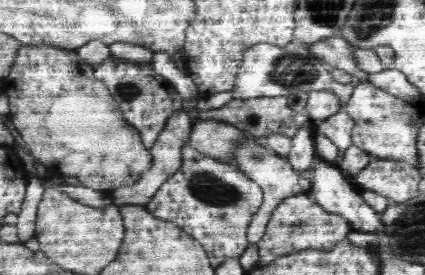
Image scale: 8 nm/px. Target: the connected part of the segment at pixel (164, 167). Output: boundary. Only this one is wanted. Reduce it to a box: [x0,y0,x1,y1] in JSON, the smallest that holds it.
[111,114,193,206]

